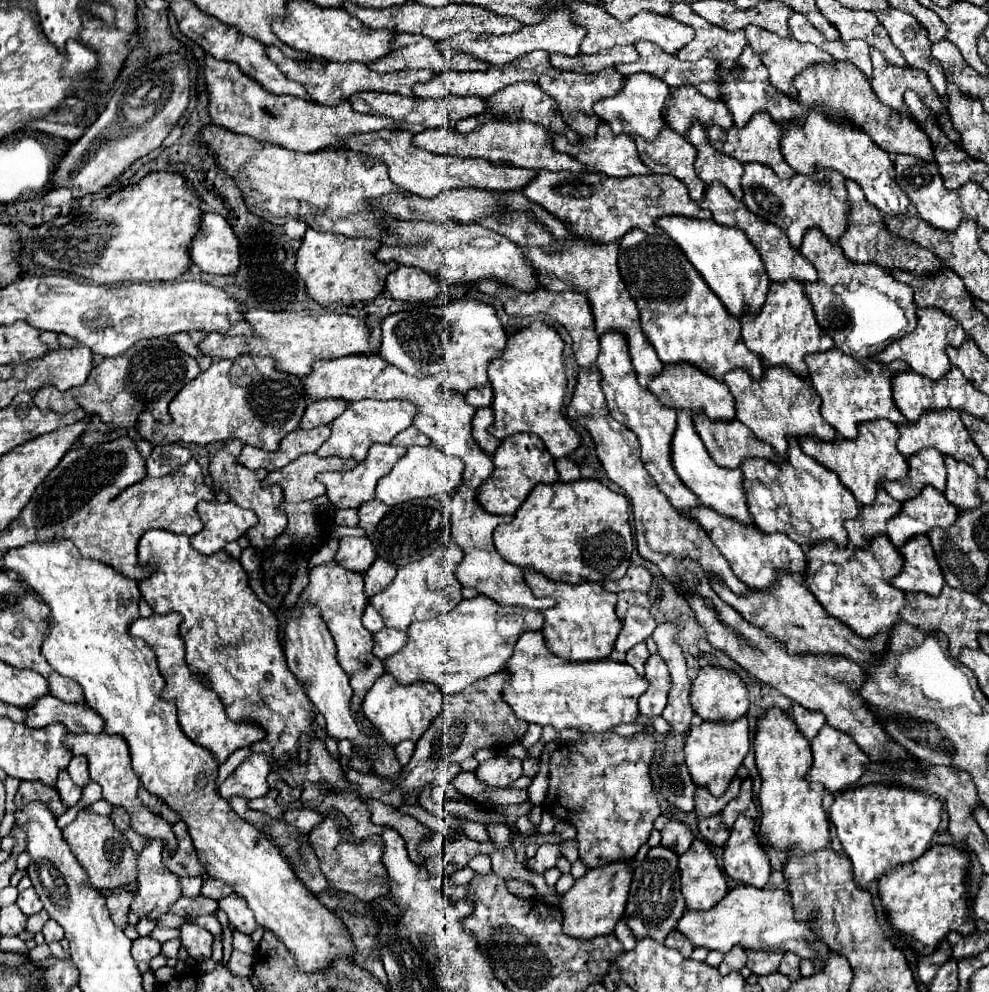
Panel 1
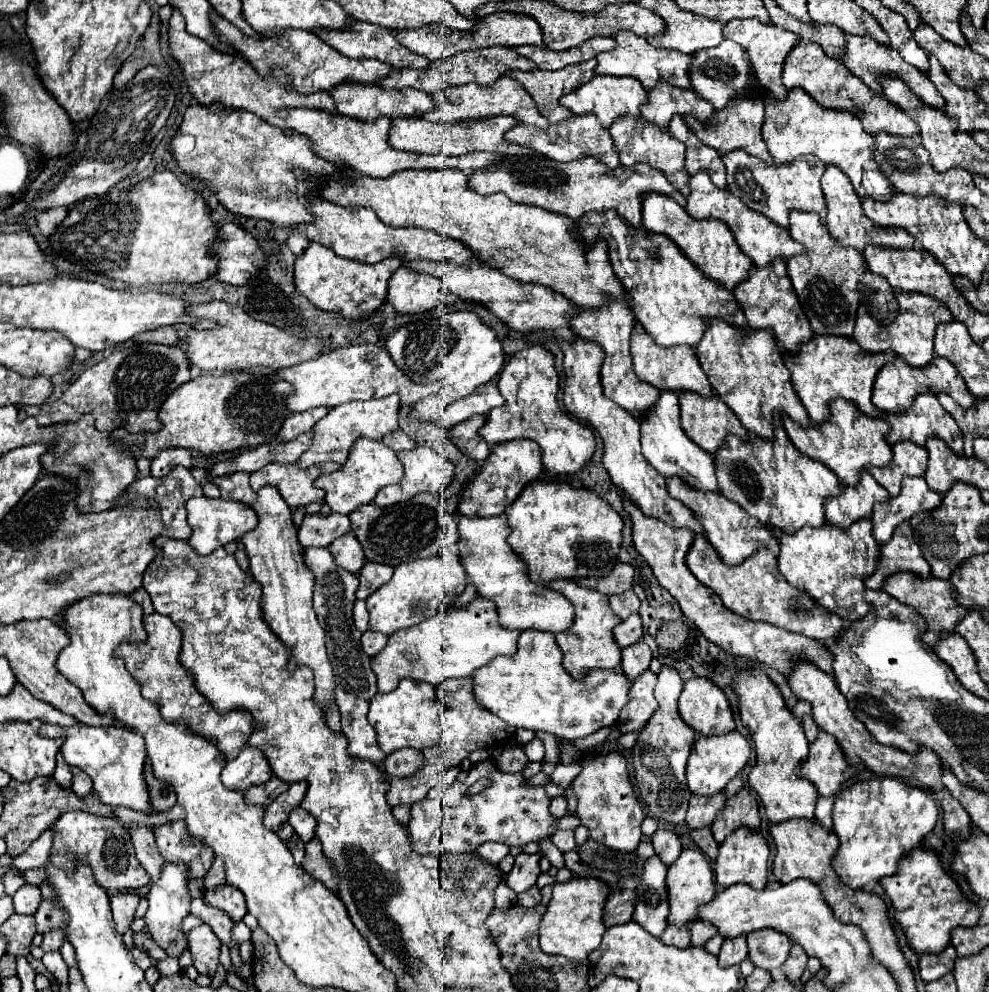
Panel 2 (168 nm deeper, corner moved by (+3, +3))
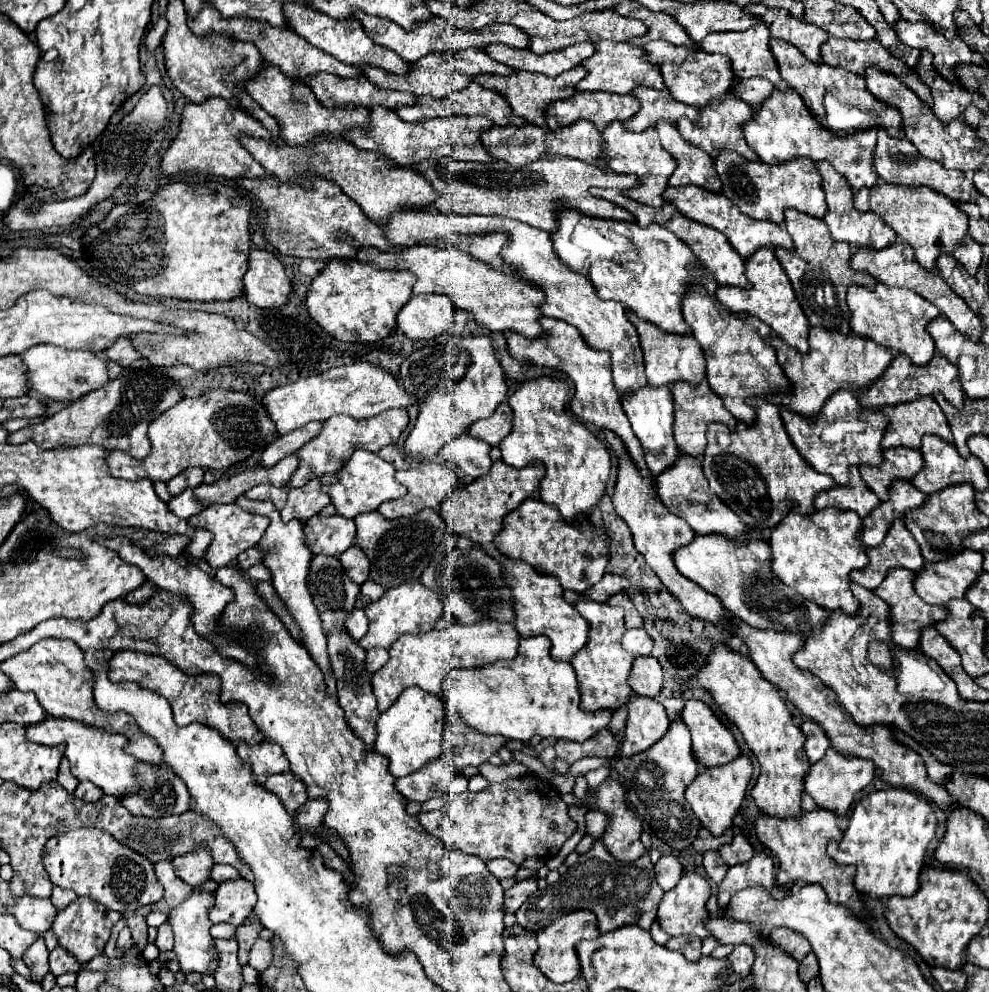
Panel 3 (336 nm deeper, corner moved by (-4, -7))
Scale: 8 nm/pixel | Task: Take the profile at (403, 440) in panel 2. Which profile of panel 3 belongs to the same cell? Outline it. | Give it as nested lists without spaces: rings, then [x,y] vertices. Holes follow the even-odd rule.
[[[387,445],[379,451],[379,455],[389,461],[395,469],[409,469],[409,461],[403,457],[403,453],[397,449],[397,445]]]

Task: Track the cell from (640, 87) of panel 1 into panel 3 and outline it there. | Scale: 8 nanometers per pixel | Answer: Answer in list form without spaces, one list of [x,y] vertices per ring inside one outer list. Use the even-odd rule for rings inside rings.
[[[603,91],[595,93],[577,93],[571,99],[551,103],[547,111],[549,129],[567,127],[579,119],[591,121],[599,131],[613,121],[631,119],[639,111],[639,99],[633,95],[607,95]]]

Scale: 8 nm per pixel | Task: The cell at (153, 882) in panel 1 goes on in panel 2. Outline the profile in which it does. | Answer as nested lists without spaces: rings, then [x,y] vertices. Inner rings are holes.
[[[168,863],[162,869],[162,875],[156,883],[150,885],[148,893],[148,913],[146,913],[146,927],[152,931],[152,937],[162,945],[162,949],[168,953],[168,957],[180,957],[188,949],[188,937],[182,931],[184,917],[190,915],[190,893],[188,893],[188,867],[184,863]]]

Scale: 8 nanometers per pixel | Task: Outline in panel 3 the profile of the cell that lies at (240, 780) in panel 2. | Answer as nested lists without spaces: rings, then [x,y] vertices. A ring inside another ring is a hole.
[[[239,743],[237,751],[239,751],[243,765],[251,767],[253,779],[259,785],[263,785],[267,781],[267,777],[273,775],[273,773],[289,771],[289,763],[283,757],[281,747],[275,745],[275,743],[259,743],[259,745],[253,745],[253,747]]]

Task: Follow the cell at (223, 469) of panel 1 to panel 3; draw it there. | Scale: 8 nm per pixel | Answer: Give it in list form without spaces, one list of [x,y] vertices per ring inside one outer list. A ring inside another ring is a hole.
[[[241,495],[235,501],[241,509],[247,509],[251,513],[259,513],[271,519],[271,525],[265,531],[265,537],[259,541],[259,549],[263,553],[263,565],[269,569],[271,573],[271,583],[277,591],[277,595],[283,599],[283,603],[287,605],[287,611],[291,613],[291,617],[295,619],[297,627],[301,629],[301,643],[305,645],[305,649],[309,651],[311,659],[317,663],[317,667],[329,675],[331,673],[331,663],[327,657],[327,639],[323,635],[321,629],[321,619],[317,613],[317,607],[313,605],[313,597],[309,591],[309,567],[311,567],[311,557],[313,553],[309,551],[307,543],[305,543],[305,535],[303,535],[303,523],[301,521],[283,521],[279,517],[279,511],[275,509],[275,505],[271,501],[249,501],[245,495]]]

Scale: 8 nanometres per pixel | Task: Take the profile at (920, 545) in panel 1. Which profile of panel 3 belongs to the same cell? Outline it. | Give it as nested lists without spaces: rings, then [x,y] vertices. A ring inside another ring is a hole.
[[[901,519],[893,521],[887,539],[879,547],[867,549],[867,555],[871,563],[861,571],[853,571],[851,581],[871,591],[881,585],[887,571],[891,569],[909,569],[919,573],[925,567],[919,545],[913,535],[905,529],[905,523]]]

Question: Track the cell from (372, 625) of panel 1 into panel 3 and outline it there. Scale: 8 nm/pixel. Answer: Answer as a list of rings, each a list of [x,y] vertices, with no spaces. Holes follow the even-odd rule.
[[[355,609],[351,613],[351,617],[347,617],[347,631],[353,639],[361,641],[365,637],[365,631],[367,631],[367,615],[363,609]]]

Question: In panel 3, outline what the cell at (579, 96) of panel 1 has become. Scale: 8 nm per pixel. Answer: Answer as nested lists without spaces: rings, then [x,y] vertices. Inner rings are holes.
[[[575,67],[571,71],[565,71],[563,75],[551,79],[539,73],[529,73],[529,71],[515,71],[511,77],[501,77],[501,75],[481,75],[481,85],[495,89],[499,93],[503,93],[513,109],[515,115],[525,117],[529,123],[547,129],[547,107],[553,101],[559,99],[571,99],[571,95],[575,95],[575,83],[579,83],[579,79],[585,79],[587,71],[583,71],[583,67]]]

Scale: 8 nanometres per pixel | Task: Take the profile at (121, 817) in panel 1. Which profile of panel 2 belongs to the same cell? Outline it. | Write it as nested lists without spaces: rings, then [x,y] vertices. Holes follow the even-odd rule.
[[[136,825],[130,829],[132,835],[132,843],[136,849],[136,857],[140,861],[140,865],[150,873],[152,881],[158,881],[160,871],[164,869],[166,861],[162,859],[162,855],[156,849],[156,841],[154,841],[154,833],[148,827]]]

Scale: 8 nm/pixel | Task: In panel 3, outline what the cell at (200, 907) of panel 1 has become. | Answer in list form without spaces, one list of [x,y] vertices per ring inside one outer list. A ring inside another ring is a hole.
[[[245,923],[245,925],[239,925],[239,927],[235,929],[235,939],[237,939],[237,943],[239,943],[239,963],[241,963],[241,965],[247,965],[249,949],[251,949],[253,941],[259,937],[259,931],[261,931],[261,929],[263,929],[261,923],[257,923],[257,925]]]

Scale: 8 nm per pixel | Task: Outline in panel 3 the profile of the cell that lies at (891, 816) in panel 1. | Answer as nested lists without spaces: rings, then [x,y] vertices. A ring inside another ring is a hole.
[[[881,789],[875,791],[867,797],[863,797],[851,811],[849,815],[849,825],[843,831],[843,839],[839,843],[829,845],[829,857],[837,865],[855,865],[857,867],[857,877],[855,885],[863,895],[871,897],[893,897],[893,895],[903,895],[909,897],[919,889],[919,873],[923,867],[925,851],[927,845],[935,839],[937,831],[937,817],[933,813],[933,807],[929,805],[927,799],[907,791],[907,789]]]

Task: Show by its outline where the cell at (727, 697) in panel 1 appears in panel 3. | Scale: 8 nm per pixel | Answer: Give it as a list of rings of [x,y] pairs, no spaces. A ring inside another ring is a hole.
[[[687,701],[681,711],[681,719],[691,731],[695,759],[703,765],[723,765],[739,755],[739,745],[733,733],[703,701]]]

